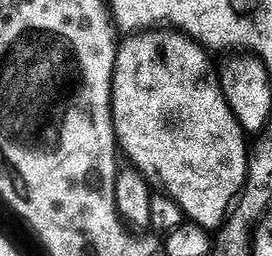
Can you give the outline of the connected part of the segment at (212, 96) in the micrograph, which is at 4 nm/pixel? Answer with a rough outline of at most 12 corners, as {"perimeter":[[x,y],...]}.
{"perimeter":[[176,27],[116,51],[119,148],[215,231],[249,142]]}

